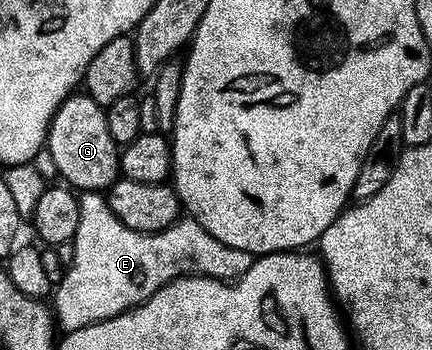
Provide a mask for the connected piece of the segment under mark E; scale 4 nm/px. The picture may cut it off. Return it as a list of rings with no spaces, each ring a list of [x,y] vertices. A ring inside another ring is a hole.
[[[83,192],[78,195],[78,199],[79,219],[73,239],[75,251],[71,254],[71,262],[69,258],[63,277],[53,290],[53,317],[60,331],[75,332],[71,330],[83,330],[86,326],[91,328],[100,322],[109,322],[118,314],[124,314],[131,307],[138,306],[164,283],[171,282],[174,278],[202,276],[233,280],[253,261],[249,252],[241,248],[229,248],[229,244],[221,244],[221,240],[209,236],[209,232],[205,232],[205,228],[201,228],[201,224],[194,220],[177,220],[172,226],[146,234],[121,224],[121,220],[117,220],[115,213],[107,206],[107,199],[102,193]]]

